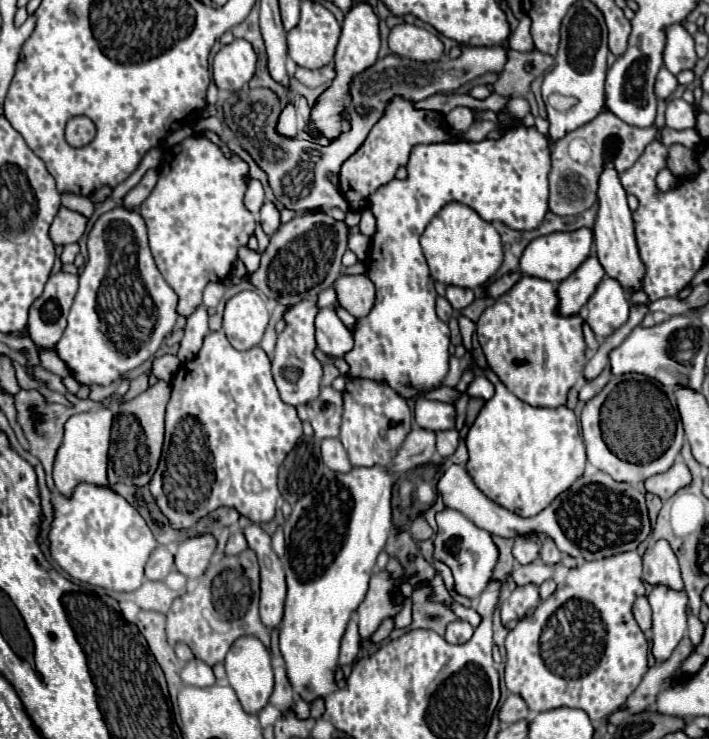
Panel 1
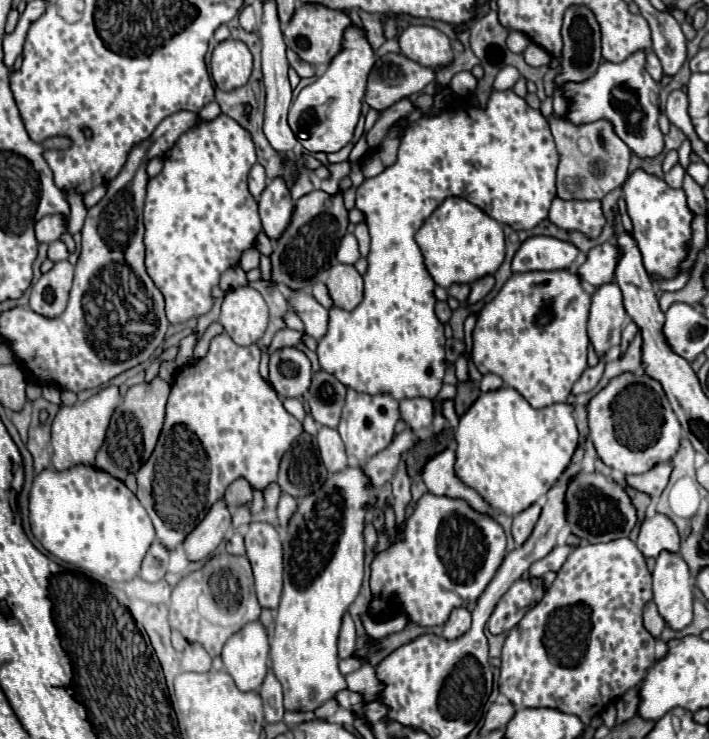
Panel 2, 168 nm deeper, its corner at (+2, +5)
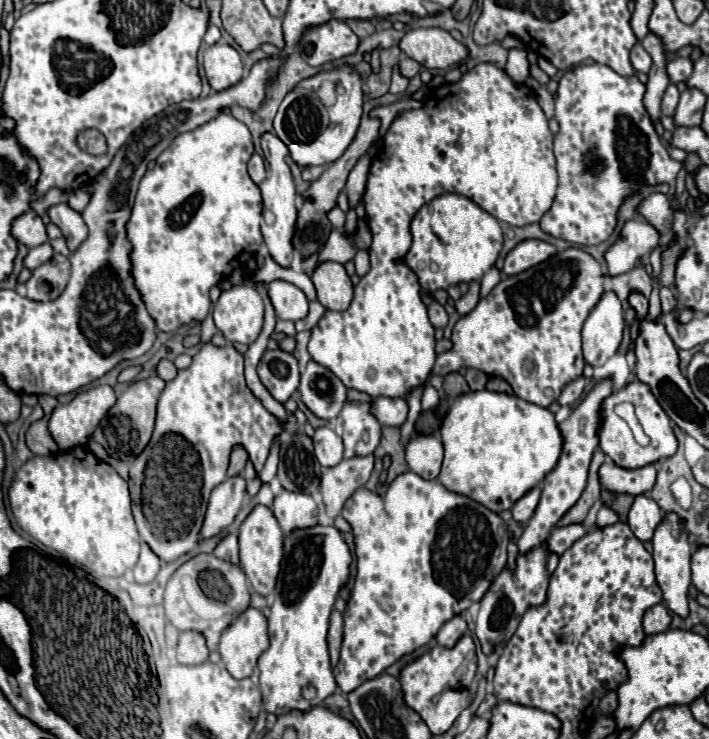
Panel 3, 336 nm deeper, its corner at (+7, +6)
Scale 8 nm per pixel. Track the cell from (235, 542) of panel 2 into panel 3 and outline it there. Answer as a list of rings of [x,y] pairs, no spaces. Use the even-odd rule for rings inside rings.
[[[228,534],[226,538],[222,538],[220,544],[214,548],[214,556],[238,564],[238,534]]]

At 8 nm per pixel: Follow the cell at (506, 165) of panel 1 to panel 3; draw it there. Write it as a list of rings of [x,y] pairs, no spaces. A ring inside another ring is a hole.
[[[478,64],[470,72],[466,72],[456,84],[442,84],[442,86],[434,88],[428,94],[428,98],[424,100],[422,108],[400,112],[394,118],[390,130],[384,136],[384,148],[378,150],[378,154],[372,160],[370,174],[368,174],[368,182],[366,182],[366,192],[364,192],[366,222],[368,222],[368,228],[372,232],[372,246],[368,250],[368,254],[370,254],[370,270],[356,284],[356,288],[354,288],[354,300],[352,300],[350,308],[344,310],[344,312],[330,312],[330,310],[326,310],[324,316],[320,318],[320,322],[312,328],[312,338],[308,342],[308,352],[310,352],[312,360],[318,362],[318,364],[322,364],[322,366],[326,366],[332,374],[336,374],[344,382],[346,388],[354,388],[358,392],[364,392],[370,398],[378,398],[378,396],[406,398],[412,390],[428,384],[430,382],[430,376],[432,376],[434,360],[436,360],[436,352],[434,352],[436,338],[434,338],[434,326],[428,320],[428,310],[426,310],[426,306],[424,306],[424,302],[420,298],[420,282],[418,282],[418,276],[404,262],[404,256],[408,254],[410,242],[412,242],[412,234],[410,234],[412,218],[416,216],[416,212],[424,204],[428,204],[436,196],[446,194],[446,192],[456,192],[456,194],[462,194],[466,198],[472,198],[472,202],[476,202],[482,210],[488,210],[488,214],[492,214],[500,222],[506,222],[510,226],[528,226],[528,224],[540,222],[540,218],[544,216],[544,212],[552,206],[552,200],[554,200],[554,194],[556,194],[556,186],[558,186],[558,176],[556,176],[556,160],[554,160],[554,154],[552,154],[552,134],[548,130],[548,120],[546,120],[542,108],[538,106],[532,90],[528,90],[526,86],[522,86],[522,96],[520,96],[520,86],[516,86],[506,76],[506,72],[500,70],[500,68],[496,68],[496,66]]]

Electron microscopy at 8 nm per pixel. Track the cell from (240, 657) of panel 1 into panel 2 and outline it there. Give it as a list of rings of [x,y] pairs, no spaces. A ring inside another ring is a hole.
[[[261,621],[247,623],[241,631],[231,635],[223,647],[221,659],[227,673],[241,691],[257,689],[267,673],[269,639]]]

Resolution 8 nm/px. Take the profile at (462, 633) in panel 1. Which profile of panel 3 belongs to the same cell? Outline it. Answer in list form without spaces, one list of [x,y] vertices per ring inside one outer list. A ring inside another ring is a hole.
[[[454,616],[440,628],[440,632],[436,634],[436,640],[440,646],[452,648],[464,632],[466,632],[466,620],[462,616]]]

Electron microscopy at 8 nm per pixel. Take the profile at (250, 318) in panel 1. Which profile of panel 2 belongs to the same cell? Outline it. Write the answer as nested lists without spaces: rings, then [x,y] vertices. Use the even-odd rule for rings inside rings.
[[[245,285],[225,295],[219,323],[237,345],[257,343],[267,329],[267,319],[267,303],[257,289]]]

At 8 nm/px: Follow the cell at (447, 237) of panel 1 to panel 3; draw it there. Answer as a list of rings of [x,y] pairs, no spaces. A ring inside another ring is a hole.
[[[442,194],[422,206],[412,220],[412,246],[406,264],[416,272],[424,290],[440,290],[460,282],[480,280],[502,250],[502,228],[494,216],[462,194]]]

